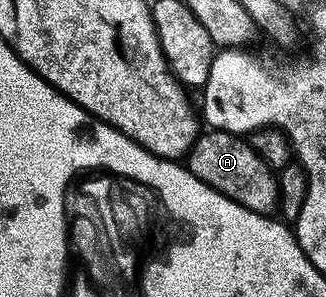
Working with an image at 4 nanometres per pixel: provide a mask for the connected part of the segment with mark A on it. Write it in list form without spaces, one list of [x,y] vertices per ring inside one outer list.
[[[200,131],[195,145],[185,157],[186,168],[213,190],[262,216],[270,216],[279,207],[279,182],[276,173],[262,161],[248,141],[234,132]]]

